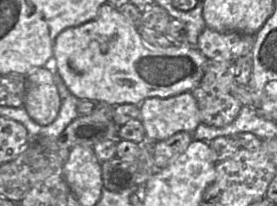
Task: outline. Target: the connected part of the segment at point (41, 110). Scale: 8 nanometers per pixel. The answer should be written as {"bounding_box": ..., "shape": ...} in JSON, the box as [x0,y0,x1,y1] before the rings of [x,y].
{"bounding_box":[24,67,60,125],"shape":[[[45,67],[33,70],[26,76],[24,109],[39,125],[51,124],[60,110],[60,96],[53,74]]]}

